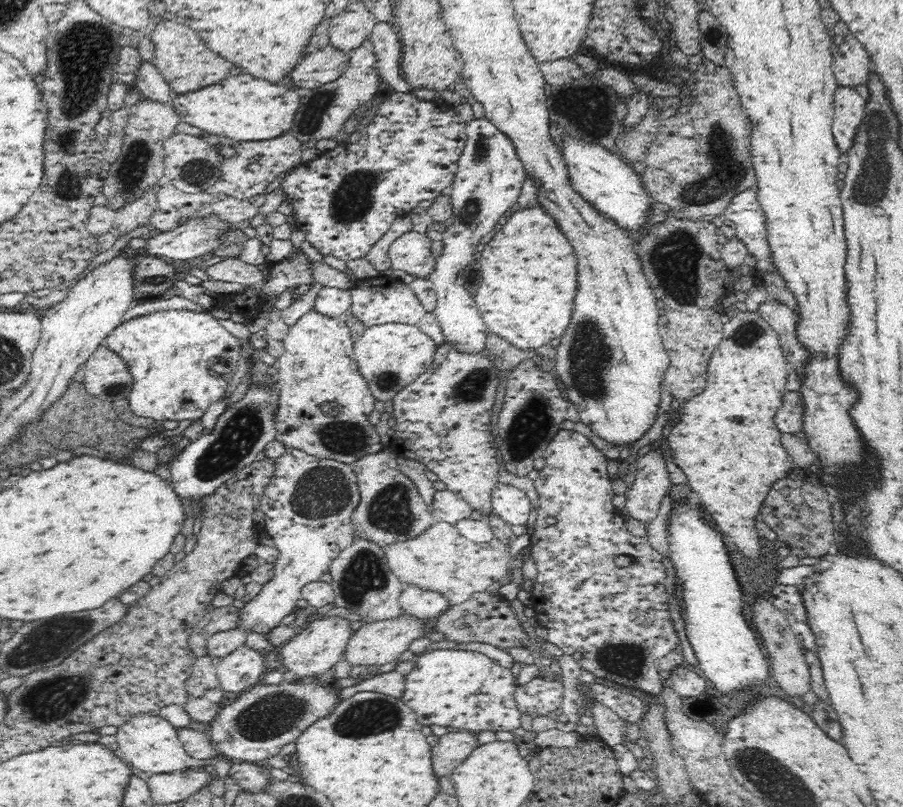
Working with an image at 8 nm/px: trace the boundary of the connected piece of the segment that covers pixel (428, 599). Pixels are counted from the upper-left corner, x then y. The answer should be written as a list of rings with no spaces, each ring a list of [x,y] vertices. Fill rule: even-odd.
[[[416,585],[404,586],[399,603],[404,614],[415,616],[420,620],[439,617],[451,606],[449,600],[441,593],[422,589]]]

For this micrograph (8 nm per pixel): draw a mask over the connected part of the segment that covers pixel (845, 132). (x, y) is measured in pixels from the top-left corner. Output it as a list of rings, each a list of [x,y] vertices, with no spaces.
[[[837,87],[834,94],[834,124],[832,124],[832,135],[836,138],[836,147],[845,160],[847,152],[855,143],[859,126],[866,116],[867,97],[862,90],[848,87]]]

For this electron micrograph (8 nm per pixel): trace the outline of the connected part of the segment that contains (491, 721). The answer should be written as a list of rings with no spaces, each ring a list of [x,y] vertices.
[[[438,649],[416,656],[412,672],[405,676],[405,689],[401,699],[406,706],[412,708],[420,720],[420,724],[438,724],[438,726],[454,726],[468,731],[492,730],[492,732],[512,732],[521,727],[522,715],[515,690],[518,688],[517,679],[512,675],[510,667],[502,666],[497,660],[481,652],[469,650]]]

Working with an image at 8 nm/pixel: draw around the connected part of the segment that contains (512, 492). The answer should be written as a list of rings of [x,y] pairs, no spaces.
[[[497,483],[493,488],[491,505],[496,515],[514,526],[526,524],[533,508],[529,496],[523,490],[503,483]]]

